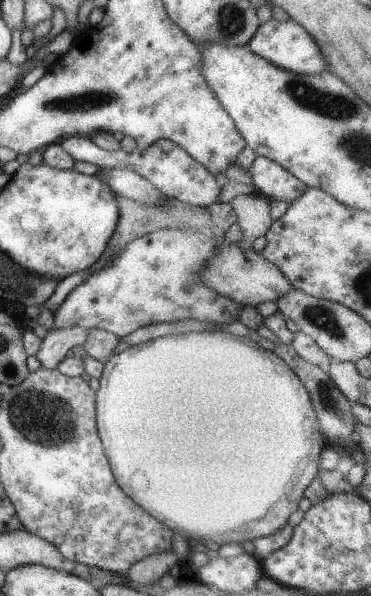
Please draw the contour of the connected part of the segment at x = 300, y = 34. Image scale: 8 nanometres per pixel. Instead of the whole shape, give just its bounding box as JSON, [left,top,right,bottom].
[246,18,331,75]

